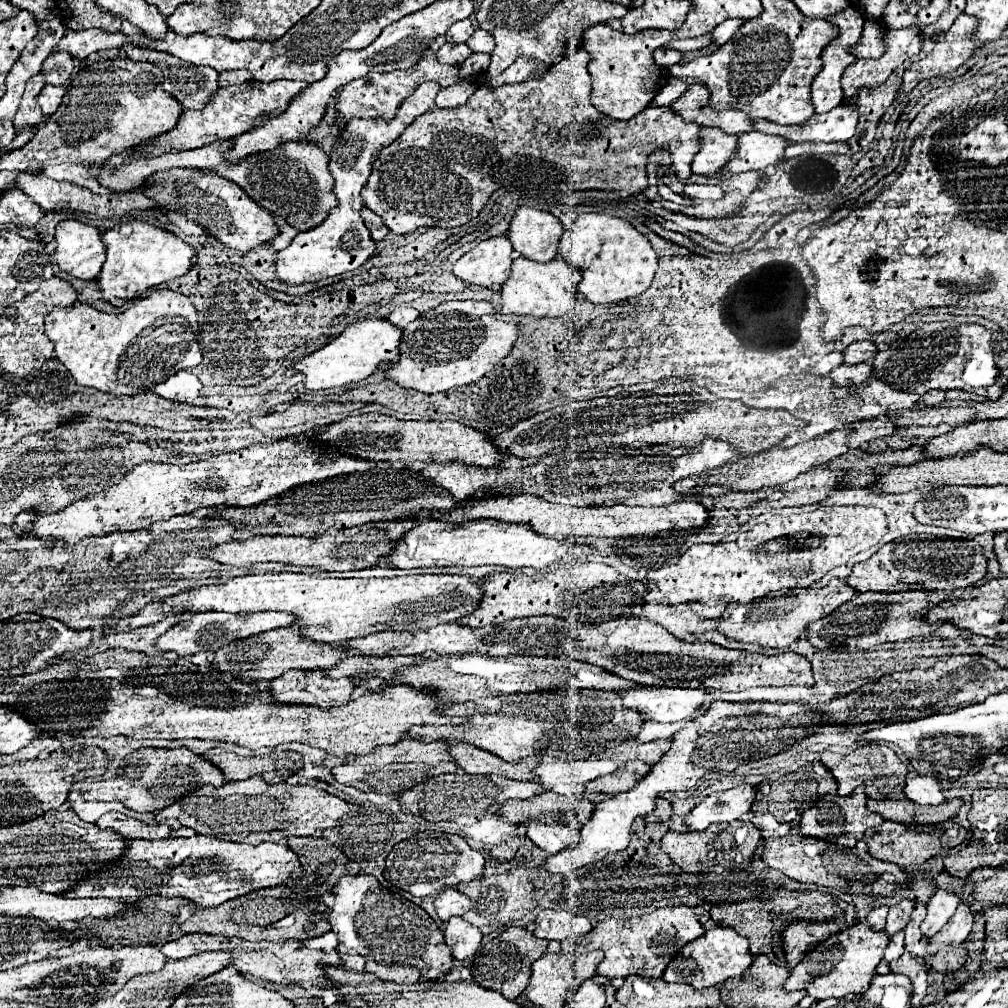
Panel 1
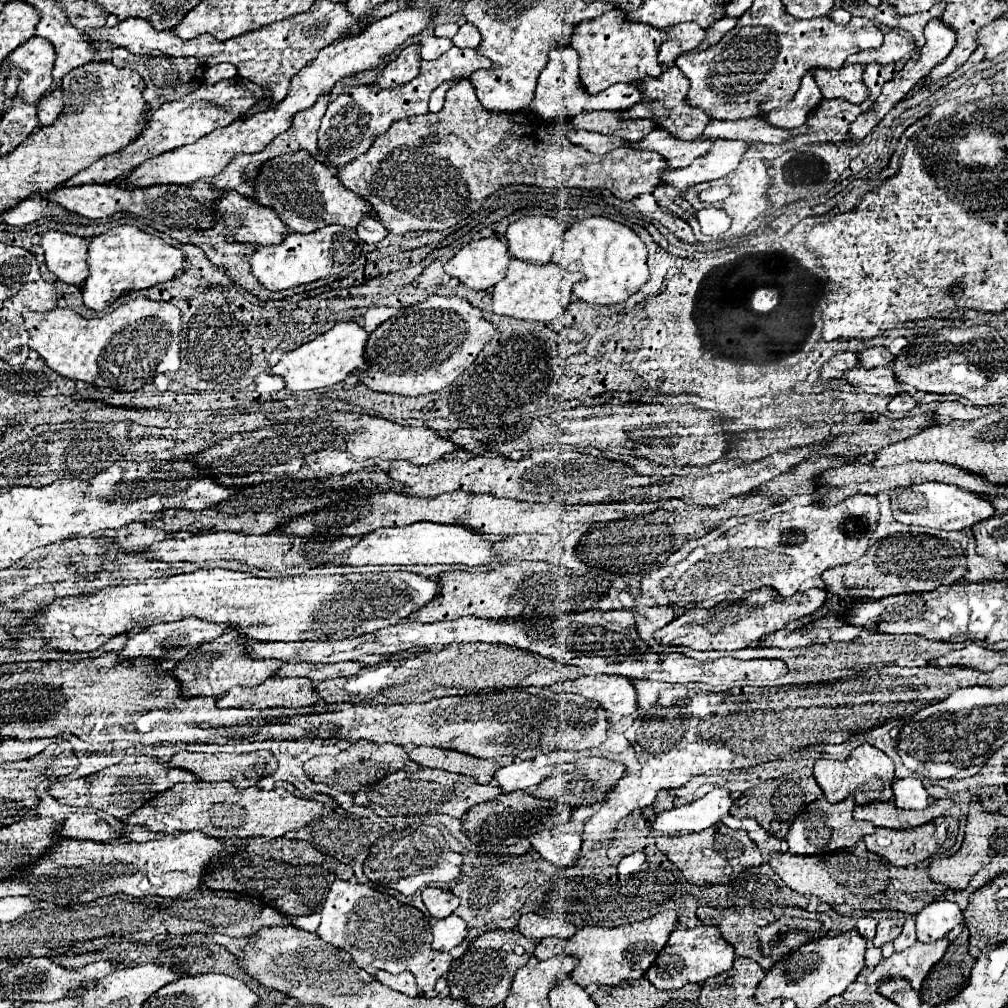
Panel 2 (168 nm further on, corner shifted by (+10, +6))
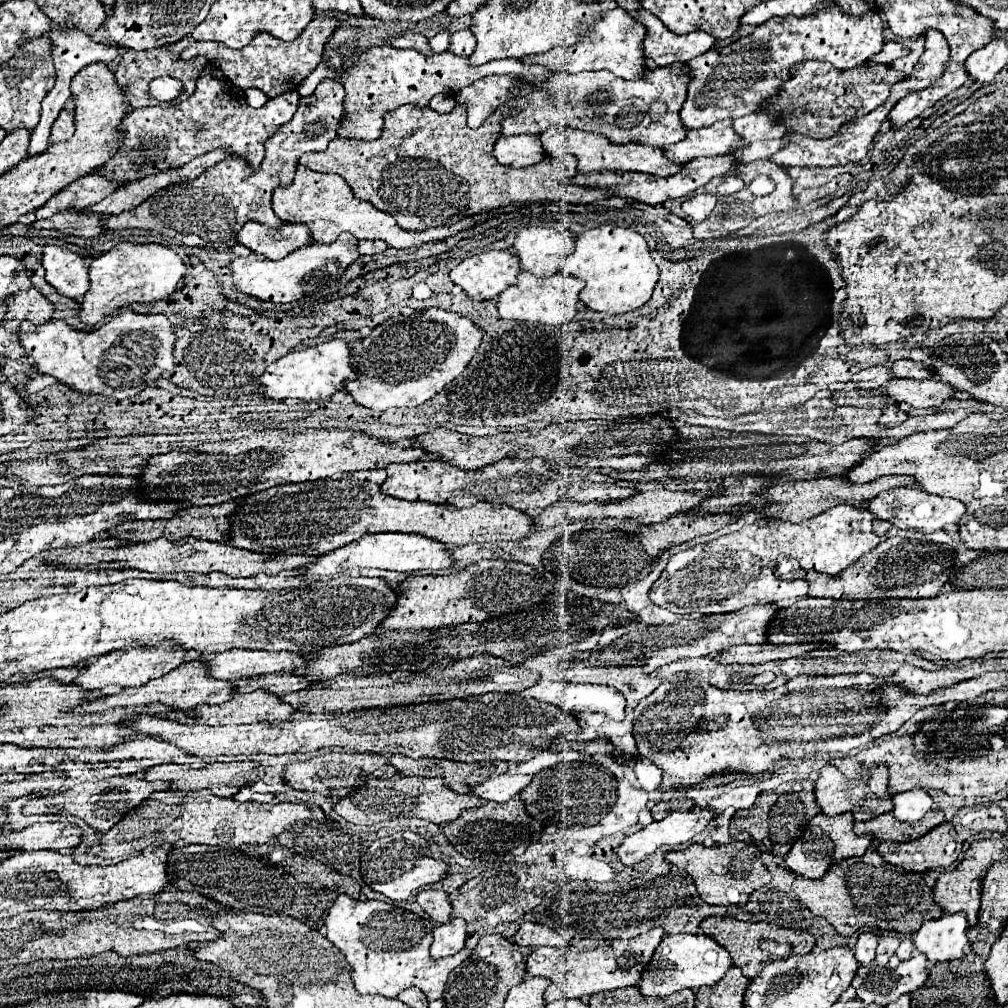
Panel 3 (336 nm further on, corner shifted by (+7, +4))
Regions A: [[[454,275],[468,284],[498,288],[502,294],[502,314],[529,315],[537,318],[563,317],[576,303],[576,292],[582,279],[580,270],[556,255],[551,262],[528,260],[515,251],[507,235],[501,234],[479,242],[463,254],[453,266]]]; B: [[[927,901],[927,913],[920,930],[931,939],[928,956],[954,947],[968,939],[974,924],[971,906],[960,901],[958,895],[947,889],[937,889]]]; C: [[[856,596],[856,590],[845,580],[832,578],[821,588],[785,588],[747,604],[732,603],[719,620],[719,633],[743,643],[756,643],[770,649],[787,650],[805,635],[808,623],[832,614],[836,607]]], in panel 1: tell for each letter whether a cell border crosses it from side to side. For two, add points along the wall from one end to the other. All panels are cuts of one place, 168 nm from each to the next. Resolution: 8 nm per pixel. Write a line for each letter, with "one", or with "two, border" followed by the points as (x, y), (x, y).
A: two, border (514, 255), (508, 277), (498, 286)
B: two, border (961, 902), (941, 928), (930, 938)
C: one

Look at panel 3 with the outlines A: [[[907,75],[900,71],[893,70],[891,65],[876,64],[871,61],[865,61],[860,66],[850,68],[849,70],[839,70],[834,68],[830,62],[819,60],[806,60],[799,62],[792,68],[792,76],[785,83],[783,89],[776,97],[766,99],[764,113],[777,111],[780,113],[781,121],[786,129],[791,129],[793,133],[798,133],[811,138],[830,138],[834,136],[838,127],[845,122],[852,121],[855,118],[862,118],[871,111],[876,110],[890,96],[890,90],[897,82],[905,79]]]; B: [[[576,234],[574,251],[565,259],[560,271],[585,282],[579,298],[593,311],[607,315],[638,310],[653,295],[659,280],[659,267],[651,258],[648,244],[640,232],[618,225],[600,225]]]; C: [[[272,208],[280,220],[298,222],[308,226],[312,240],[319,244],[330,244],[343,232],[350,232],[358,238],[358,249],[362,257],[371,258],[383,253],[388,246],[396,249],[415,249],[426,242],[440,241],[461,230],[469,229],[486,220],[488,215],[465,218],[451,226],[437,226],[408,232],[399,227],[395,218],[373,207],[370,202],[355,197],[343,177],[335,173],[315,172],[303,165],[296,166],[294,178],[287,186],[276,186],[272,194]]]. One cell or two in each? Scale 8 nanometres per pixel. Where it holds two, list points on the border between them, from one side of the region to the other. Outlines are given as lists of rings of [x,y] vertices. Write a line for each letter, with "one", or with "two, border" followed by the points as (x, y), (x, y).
A: one
B: one
C: two, border (358, 240), (378, 238), (388, 245)

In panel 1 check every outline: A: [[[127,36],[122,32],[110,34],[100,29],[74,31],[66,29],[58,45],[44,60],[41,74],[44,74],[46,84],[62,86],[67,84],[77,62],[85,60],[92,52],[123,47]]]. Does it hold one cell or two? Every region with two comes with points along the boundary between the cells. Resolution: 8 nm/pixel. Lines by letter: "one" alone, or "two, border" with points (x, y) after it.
A: two, border (52, 53), (56, 50), (67, 51), (76, 62)

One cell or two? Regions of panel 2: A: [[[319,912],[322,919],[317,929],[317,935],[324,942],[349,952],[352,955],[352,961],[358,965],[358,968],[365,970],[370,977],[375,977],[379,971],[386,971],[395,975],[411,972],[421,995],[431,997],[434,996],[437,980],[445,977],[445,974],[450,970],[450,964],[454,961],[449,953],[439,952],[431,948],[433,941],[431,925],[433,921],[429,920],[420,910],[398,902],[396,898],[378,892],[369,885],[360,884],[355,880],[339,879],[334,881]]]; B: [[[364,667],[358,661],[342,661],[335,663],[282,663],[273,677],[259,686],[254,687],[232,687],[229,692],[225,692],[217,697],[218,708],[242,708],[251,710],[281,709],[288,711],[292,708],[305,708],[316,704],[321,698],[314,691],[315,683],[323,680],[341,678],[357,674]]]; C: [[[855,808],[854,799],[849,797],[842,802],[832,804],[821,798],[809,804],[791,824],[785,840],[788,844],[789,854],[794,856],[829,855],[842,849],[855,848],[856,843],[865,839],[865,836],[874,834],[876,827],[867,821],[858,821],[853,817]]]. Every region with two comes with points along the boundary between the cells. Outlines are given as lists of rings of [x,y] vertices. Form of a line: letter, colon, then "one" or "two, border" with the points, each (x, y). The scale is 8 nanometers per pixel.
A: one
B: two, border (273, 677), (302, 676), (315, 682)
C: one

